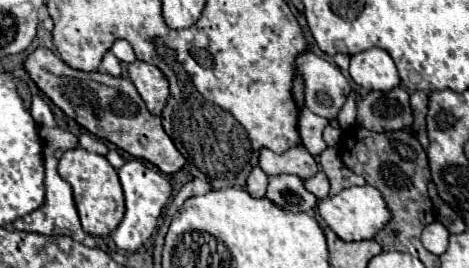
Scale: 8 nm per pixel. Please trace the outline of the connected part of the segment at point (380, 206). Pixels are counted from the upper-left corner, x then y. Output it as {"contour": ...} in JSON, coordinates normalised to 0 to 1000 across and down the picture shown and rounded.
{"contour":[[[793,690],[729,705],[721,728],[687,743],[678,757],[678,787],[682,787],[682,810],[704,840],[704,854],[742,907],[768,899],[768,892],[793,892],[806,862],[814,862],[827,840],[827,817],[836,817],[836,787],[827,787],[819,735]]]}

